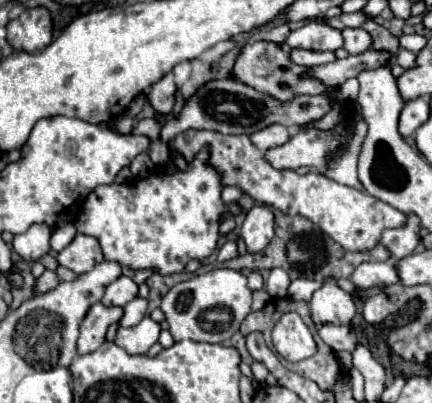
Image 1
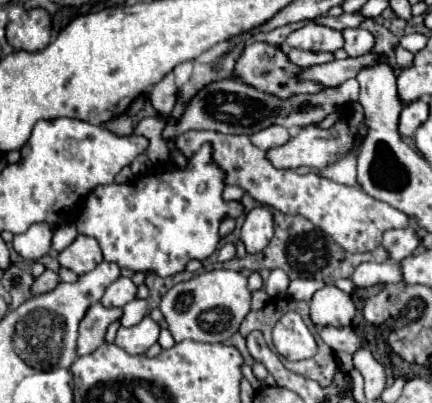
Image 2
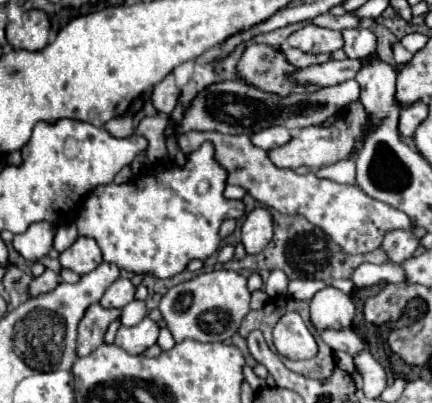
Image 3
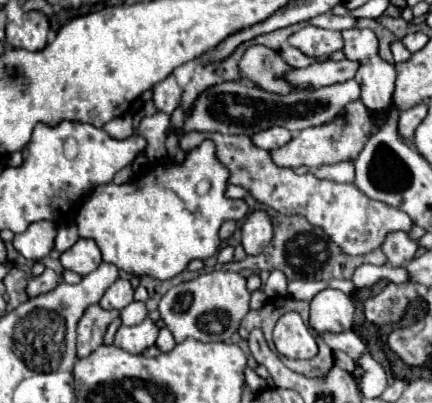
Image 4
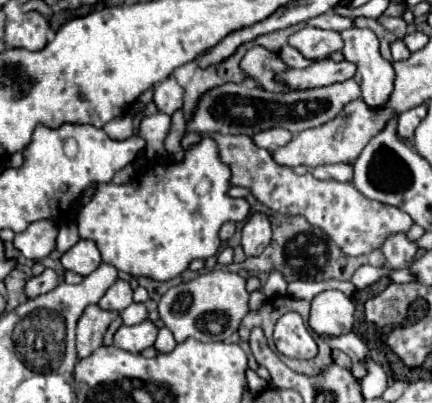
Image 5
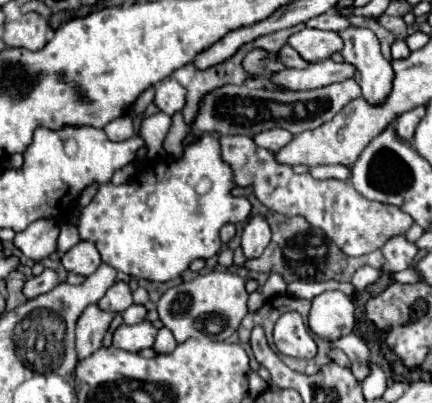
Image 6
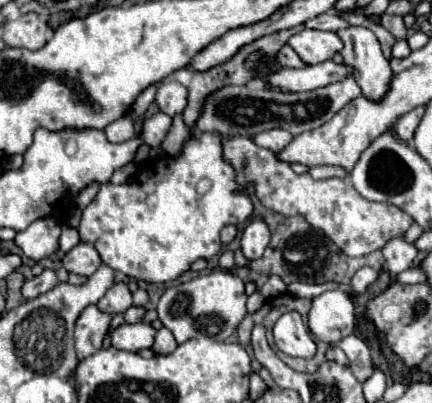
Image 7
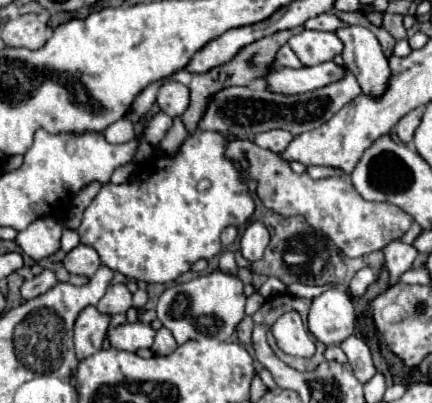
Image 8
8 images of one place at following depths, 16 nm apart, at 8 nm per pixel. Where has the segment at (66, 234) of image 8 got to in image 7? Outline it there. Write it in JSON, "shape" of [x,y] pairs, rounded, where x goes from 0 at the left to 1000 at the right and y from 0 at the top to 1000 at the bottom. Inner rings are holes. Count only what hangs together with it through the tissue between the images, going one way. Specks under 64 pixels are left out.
{"shape":[[[144,561],[144,581],[139,581],[139,620],[144,625],[157,625],[167,610],[176,610],[185,600],[185,586],[181,586],[181,571],[167,566],[167,561]]]}

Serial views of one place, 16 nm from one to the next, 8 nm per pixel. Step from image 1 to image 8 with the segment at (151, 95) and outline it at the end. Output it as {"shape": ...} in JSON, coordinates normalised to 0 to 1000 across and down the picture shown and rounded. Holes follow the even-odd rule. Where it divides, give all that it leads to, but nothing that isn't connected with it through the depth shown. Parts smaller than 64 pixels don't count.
{"shape":[[[380,199],[380,208],[366,223],[361,238],[361,258],[370,263],[375,278],[384,278],[389,288],[412,288],[431,273],[435,263],[435,218],[407,199]]]}

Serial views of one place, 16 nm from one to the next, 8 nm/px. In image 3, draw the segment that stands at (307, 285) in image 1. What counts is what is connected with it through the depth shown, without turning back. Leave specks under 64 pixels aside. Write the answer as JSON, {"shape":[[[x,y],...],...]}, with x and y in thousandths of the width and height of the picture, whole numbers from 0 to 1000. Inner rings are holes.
{"shape":[[[676,695],[667,710],[667,730],[681,744],[718,744],[741,715],[750,715],[755,700],[731,700],[731,695]]]}

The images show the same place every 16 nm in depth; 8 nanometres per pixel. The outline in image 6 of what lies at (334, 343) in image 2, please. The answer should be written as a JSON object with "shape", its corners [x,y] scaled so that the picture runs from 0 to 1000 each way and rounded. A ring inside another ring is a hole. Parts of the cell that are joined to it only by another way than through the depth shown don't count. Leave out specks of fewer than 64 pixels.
{"shape":[[[806,829],[806,834],[787,834],[787,844],[764,844],[759,849],[769,864],[787,864],[792,873],[801,873],[801,883],[815,893],[815,928],[829,943],[843,943],[852,933],[852,859],[824,834],[824,829]]]}

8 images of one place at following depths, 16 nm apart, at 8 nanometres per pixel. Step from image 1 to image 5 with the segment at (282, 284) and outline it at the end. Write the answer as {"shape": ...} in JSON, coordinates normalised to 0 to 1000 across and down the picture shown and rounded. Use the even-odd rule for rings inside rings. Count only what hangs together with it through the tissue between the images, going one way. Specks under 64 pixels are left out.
{"shape":[[[630,675],[616,695],[616,705],[606,710],[606,725],[620,734],[620,739],[639,739],[639,734],[662,734],[662,690],[648,680],[648,675]]]}

